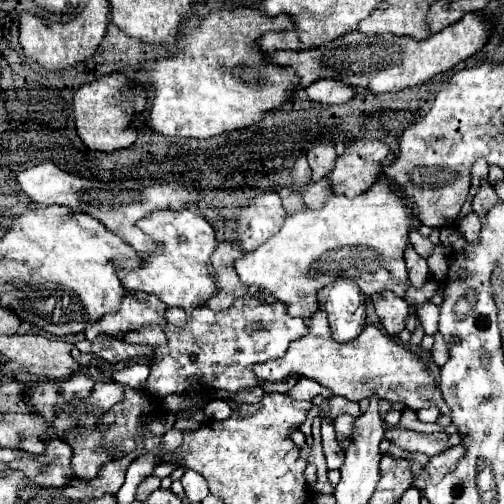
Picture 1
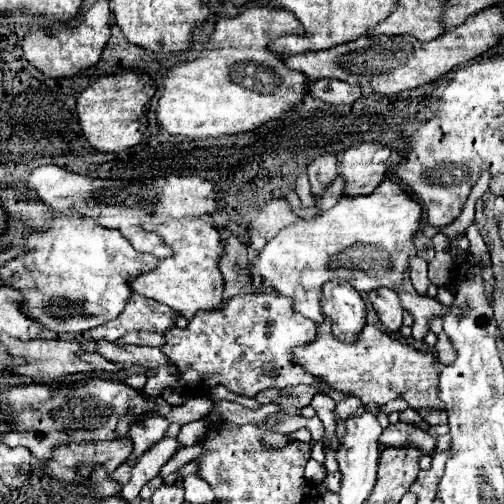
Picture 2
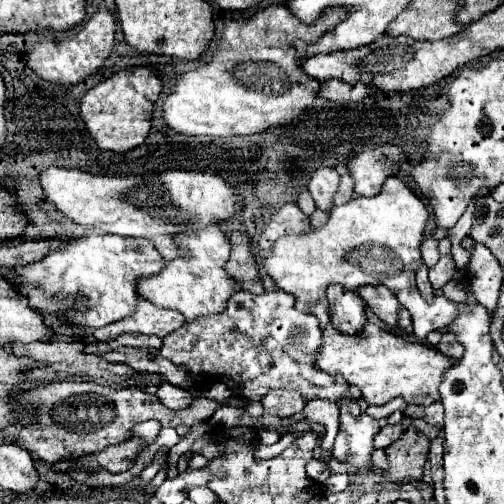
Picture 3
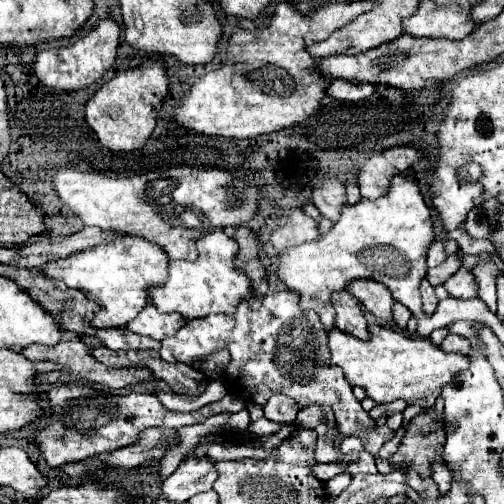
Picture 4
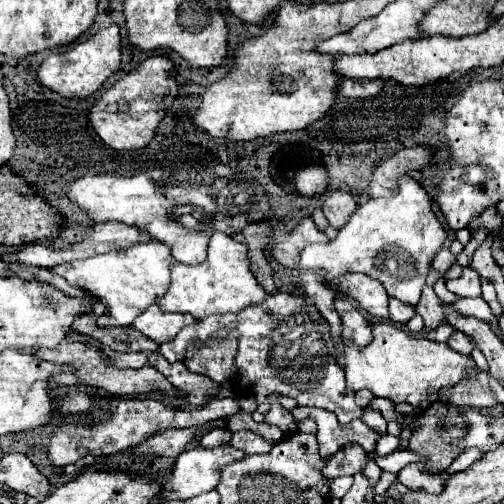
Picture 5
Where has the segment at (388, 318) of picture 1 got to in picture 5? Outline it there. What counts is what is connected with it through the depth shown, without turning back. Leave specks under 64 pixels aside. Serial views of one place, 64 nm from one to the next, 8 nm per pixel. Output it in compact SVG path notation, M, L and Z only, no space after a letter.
M346 276L338 282L340 294L354 298L368 314L388 318L388 292L386 288L368 276Z

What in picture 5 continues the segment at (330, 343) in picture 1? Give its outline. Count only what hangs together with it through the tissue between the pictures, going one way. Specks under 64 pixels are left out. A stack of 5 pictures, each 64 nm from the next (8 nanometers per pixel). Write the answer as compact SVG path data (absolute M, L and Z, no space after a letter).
M374 324L374 340L364 348L344 342L344 338L340 338L340 344L342 350L336 350L336 362L344 368L350 390L368 388L376 398L388 398L394 404L408 402L420 410L430 408L438 400L438 392L442 388L472 374L472 368L476 366L470 356L458 354L446 344L416 338L390 324Z

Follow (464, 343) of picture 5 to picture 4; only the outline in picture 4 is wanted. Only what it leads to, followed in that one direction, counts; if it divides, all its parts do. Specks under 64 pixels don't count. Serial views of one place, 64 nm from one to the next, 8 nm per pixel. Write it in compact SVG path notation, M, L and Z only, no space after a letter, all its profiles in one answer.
M448 334L448 336L442 340L440 348L442 348L444 352L458 352L458 354L464 354L464 356L468 356L468 350L470 350L468 340L462 338L462 336L458 336L458 334Z

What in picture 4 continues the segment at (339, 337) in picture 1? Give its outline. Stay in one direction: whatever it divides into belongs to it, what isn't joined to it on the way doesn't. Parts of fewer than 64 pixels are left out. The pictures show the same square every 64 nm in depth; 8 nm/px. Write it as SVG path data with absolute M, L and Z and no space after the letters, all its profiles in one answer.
M332 292L332 304L336 308L336 328L342 332L348 332L360 340L368 340L368 330L366 330L366 318L362 314L360 302L348 292Z

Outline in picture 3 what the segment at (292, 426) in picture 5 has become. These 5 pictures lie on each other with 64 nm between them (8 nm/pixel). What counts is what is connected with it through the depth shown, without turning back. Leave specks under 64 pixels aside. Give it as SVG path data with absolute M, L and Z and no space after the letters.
M270 390L264 398L262 398L264 408L270 414L278 414L278 416L294 416L298 412L304 410L306 406L306 398L298 392L298 390Z

